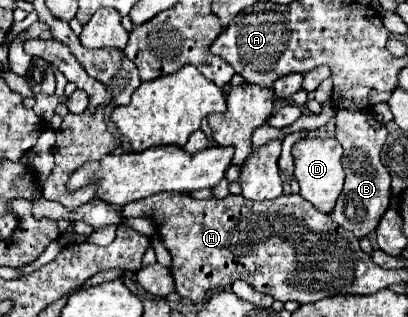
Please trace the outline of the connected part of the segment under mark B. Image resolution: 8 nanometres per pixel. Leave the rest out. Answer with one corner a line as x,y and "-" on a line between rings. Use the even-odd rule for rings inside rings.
337,110
337,130
335,138
343,146
343,168
345,168
345,188
337,200
335,210
331,212
333,222
347,228
355,234
355,238
369,236
383,212
389,208
391,196
391,174
381,164
381,148
387,138
387,128
379,128
371,112
351,112
351,110

